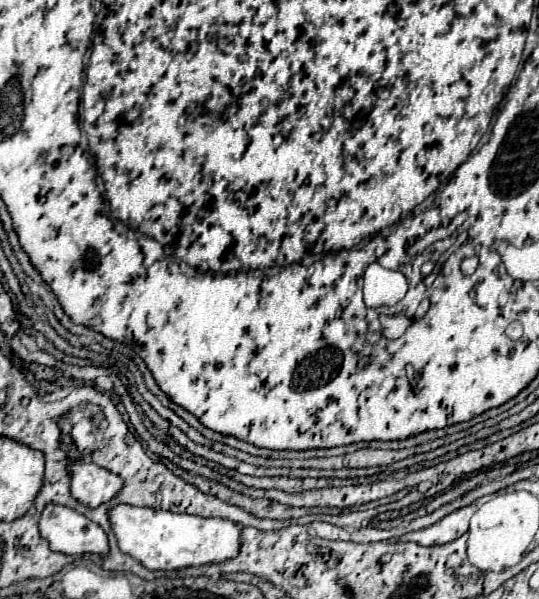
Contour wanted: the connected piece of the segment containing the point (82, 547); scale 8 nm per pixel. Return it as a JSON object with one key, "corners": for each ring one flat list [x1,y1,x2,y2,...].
{"corners":[[49,504,41,514,39,530,53,552,73,556,79,554,99,554,103,558,107,556,109,542,103,528,67,506]]}

